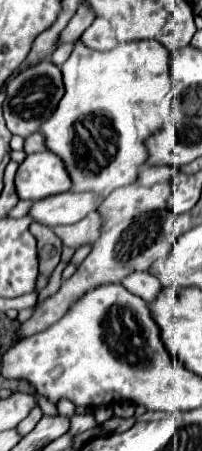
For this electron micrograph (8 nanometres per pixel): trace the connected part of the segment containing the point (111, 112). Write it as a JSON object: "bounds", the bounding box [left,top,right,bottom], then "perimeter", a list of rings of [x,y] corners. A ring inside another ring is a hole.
{"bounds":[40,40,172,196],"perimeter":[[[156,40],[120,42],[108,52],[94,52],[74,42],[72,56],[62,64],[62,76],[66,94],[58,104],[58,110],[50,116],[50,122],[42,124],[40,132],[46,136],[46,146],[66,162],[74,182],[72,192],[96,192],[108,196],[112,190],[132,184],[148,158],[144,138],[158,130],[164,119],[166,122],[170,118],[170,114],[162,116],[162,102],[172,88],[170,52]]]}

